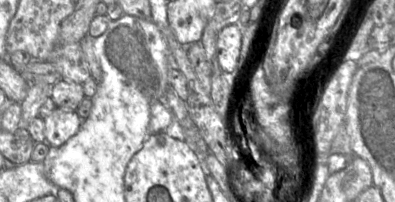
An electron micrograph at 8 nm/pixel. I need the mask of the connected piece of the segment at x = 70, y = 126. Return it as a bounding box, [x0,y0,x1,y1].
[44,107,83,147]

